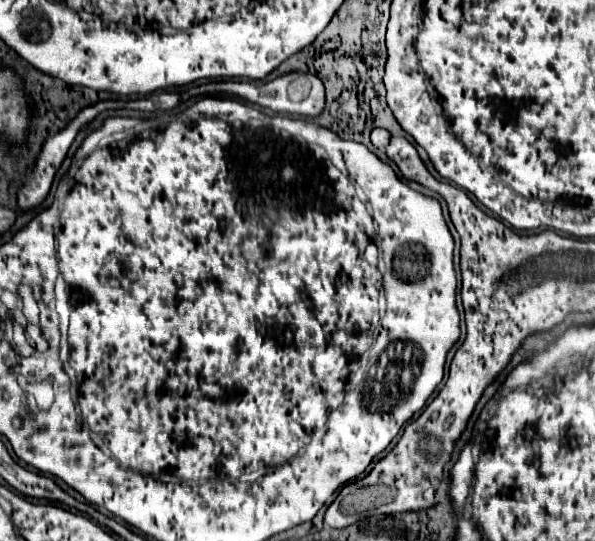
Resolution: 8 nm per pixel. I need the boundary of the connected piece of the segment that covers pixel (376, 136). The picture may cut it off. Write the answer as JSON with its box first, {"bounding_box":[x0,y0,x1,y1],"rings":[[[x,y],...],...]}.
{"bounding_box":[371,128,391,150],"rings":[[[375,128],[375,130],[371,132],[371,142],[373,142],[373,146],[377,146],[379,150],[385,150],[385,146],[389,144],[389,140],[391,140],[391,134],[389,134],[387,130],[383,130],[383,128]]]}

